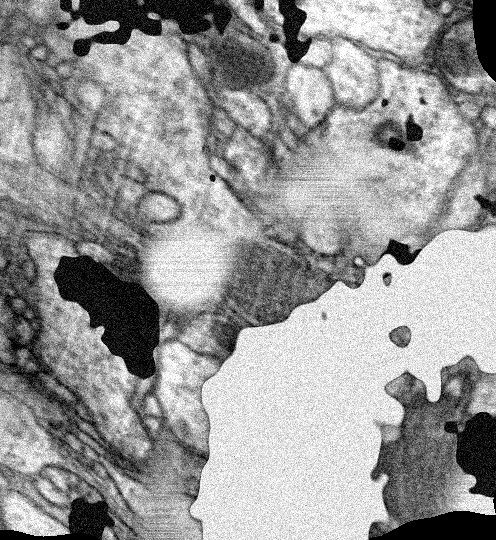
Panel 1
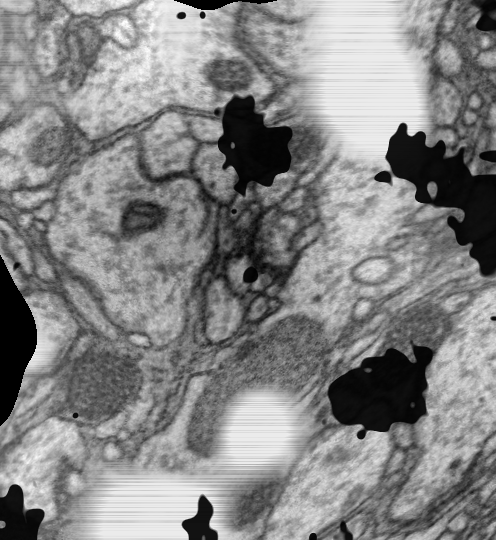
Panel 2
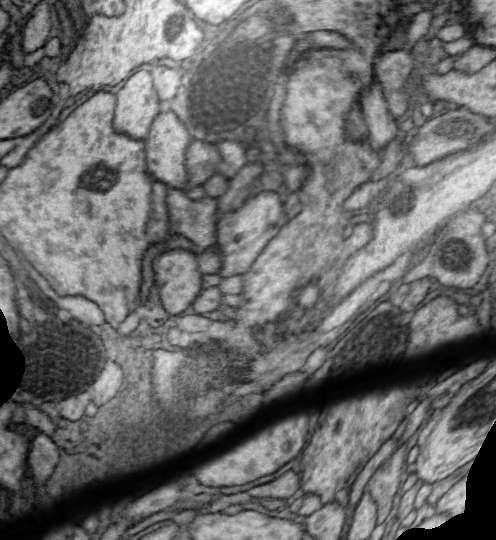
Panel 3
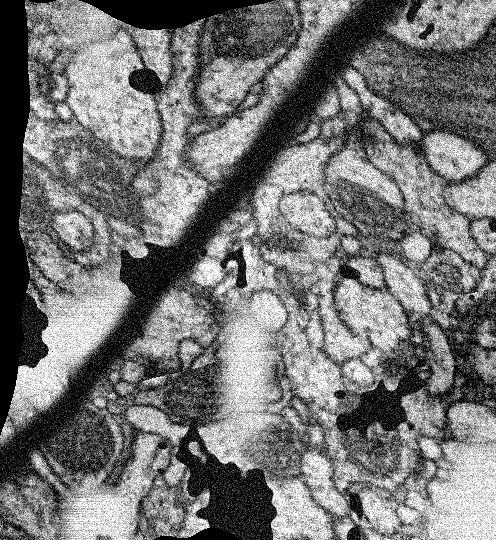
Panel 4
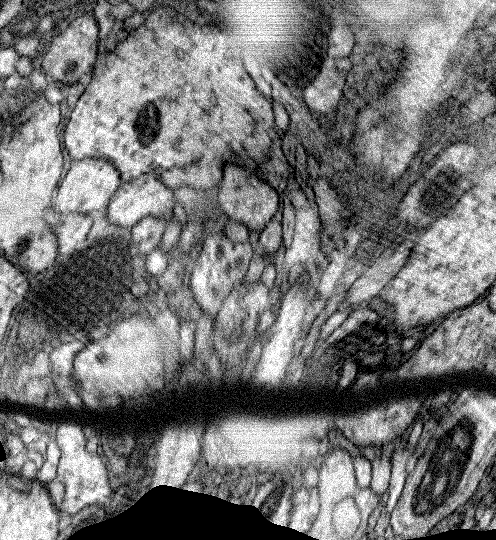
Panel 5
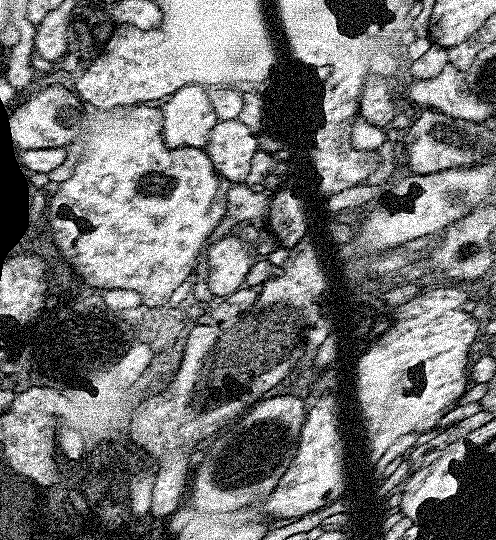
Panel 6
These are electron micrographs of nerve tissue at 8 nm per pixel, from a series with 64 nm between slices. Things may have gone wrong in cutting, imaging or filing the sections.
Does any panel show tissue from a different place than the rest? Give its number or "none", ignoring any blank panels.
4

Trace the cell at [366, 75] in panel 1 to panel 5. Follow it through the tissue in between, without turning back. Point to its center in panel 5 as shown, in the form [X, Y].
[92, 186]

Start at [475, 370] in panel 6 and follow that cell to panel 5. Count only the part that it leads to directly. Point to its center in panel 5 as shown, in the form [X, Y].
[363, 470]

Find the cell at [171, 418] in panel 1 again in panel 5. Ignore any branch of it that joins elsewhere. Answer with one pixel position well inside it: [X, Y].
[459, 257]

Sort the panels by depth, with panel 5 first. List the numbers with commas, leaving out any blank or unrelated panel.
5, 3, 6, 2, 1

